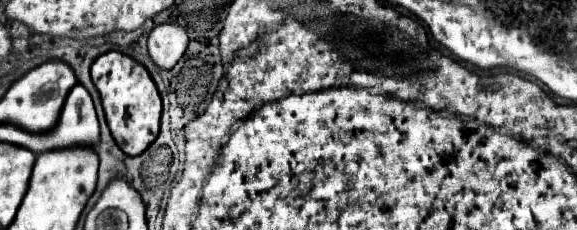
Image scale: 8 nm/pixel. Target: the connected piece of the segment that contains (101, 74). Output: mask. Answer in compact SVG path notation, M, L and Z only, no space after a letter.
M106 52L92 64L92 82L100 92L110 132L120 144L122 152L130 156L142 154L158 136L162 112L162 100L148 70L126 54Z

